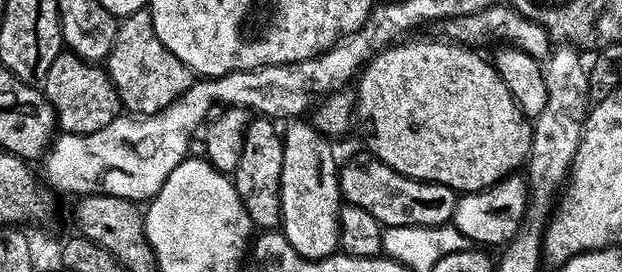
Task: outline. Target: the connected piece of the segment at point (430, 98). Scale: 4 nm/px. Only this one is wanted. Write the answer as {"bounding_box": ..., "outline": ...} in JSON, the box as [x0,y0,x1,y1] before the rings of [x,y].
{"bounding_box":[355,39,533,194],"outline":[[[448,39],[441,41],[405,41],[394,43],[379,53],[374,53],[367,64],[362,68],[356,78],[355,86],[355,125],[361,128],[361,137],[372,156],[378,157],[387,167],[399,171],[404,177],[410,177],[416,181],[434,181],[440,185],[451,187],[458,194],[478,193],[480,189],[490,189],[496,181],[505,177],[512,177],[518,172],[517,169],[526,164],[533,142],[533,127],[530,118],[525,116],[524,111],[517,106],[511,91],[507,91],[507,83],[498,75],[496,69],[488,60],[480,57],[480,52],[464,45],[458,45]]]}

